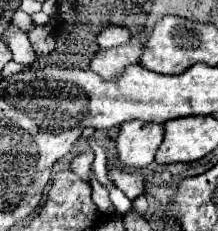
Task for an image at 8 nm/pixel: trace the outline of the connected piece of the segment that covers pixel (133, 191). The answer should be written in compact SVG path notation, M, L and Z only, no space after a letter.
M108 168L108 176L130 200L140 196L144 190L144 178L140 174L122 174L116 168Z

